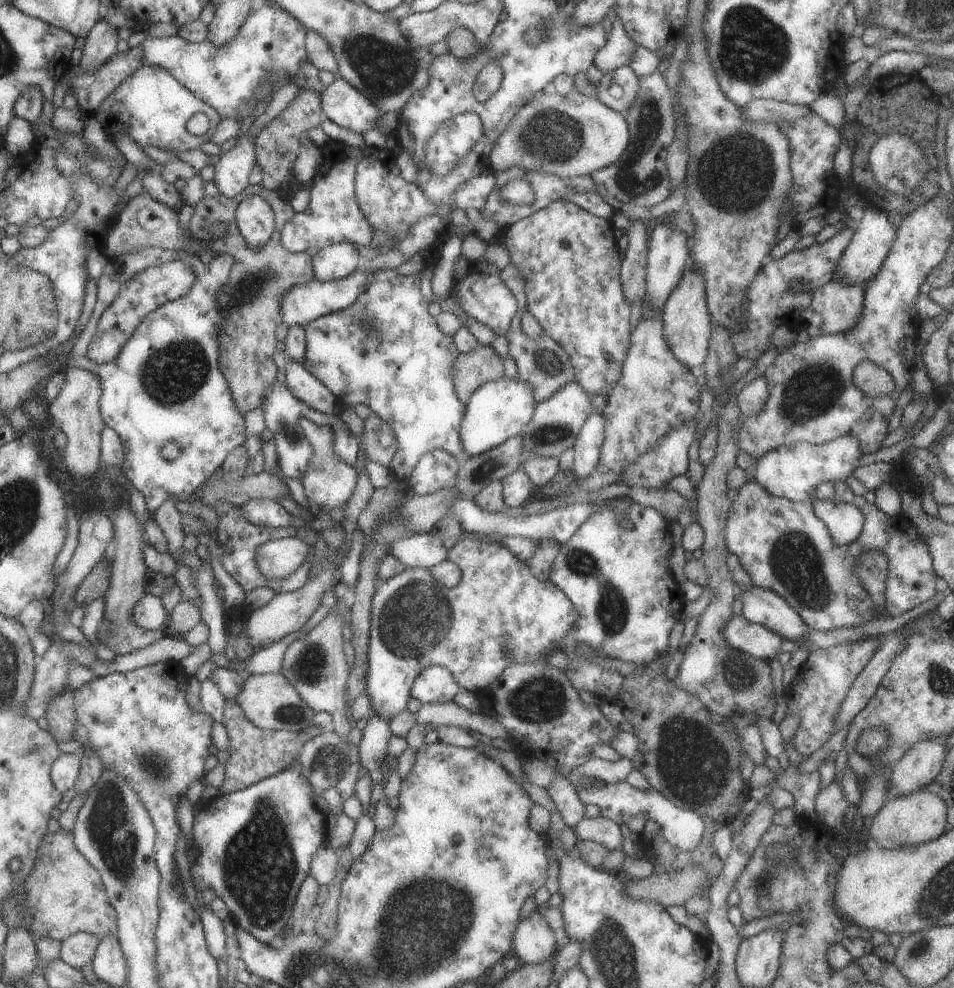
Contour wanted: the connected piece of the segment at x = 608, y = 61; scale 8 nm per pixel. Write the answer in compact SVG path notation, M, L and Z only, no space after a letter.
M615 18L609 37L594 54L591 65L605 74L618 66L625 65L632 55L634 46L634 42L627 36L621 23Z

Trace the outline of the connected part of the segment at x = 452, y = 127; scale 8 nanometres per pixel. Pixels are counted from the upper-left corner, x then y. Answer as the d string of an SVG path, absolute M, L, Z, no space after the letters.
M464 112L448 118L427 139L421 165L425 165L434 175L443 175L453 170L456 162L467 154L469 148L473 147L474 142L481 136L481 131L480 118L475 113Z

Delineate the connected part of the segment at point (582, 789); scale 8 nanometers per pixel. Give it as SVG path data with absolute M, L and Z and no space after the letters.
M597 779L589 780L592 782L590 785L585 785L584 780L579 780L574 786L578 799L584 805L597 806L598 814L602 817L608 818L618 825L626 824L636 814L642 814L644 818L653 818L653 820L659 822L658 831L661 833L661 836L673 848L680 851L692 850L700 841L704 831L704 822L699 814L677 808L677 806L657 792L640 791L638 787L631 787L624 780L620 780L618 783L604 783Z

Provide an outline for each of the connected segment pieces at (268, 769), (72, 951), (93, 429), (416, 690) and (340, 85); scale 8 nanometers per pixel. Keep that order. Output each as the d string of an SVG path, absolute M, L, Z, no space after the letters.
M233 698L225 701L220 723L226 730L228 740L226 751L229 755L224 764L224 777L218 788L221 795L243 790L250 784L267 778L285 767L291 767L300 746L323 730L313 725L307 725L298 731L257 728L243 716L241 707Z
M73 933L60 942L58 958L74 969L90 968L98 944L99 939L93 933Z
M65 367L63 376L65 380L57 396L51 403L45 405L45 409L49 421L57 425L65 434L66 444L61 456L69 476L76 481L85 480L95 476L99 468L99 435L105 425L98 407L98 398L101 394L99 381L93 373L75 367Z
M429 665L415 677L410 696L421 703L448 703L461 690L447 668Z
M341 78L334 79L320 92L320 110L322 119L329 119L337 126L360 135L363 135L367 130L377 128L375 122L383 115L372 102L369 102L367 98Z

